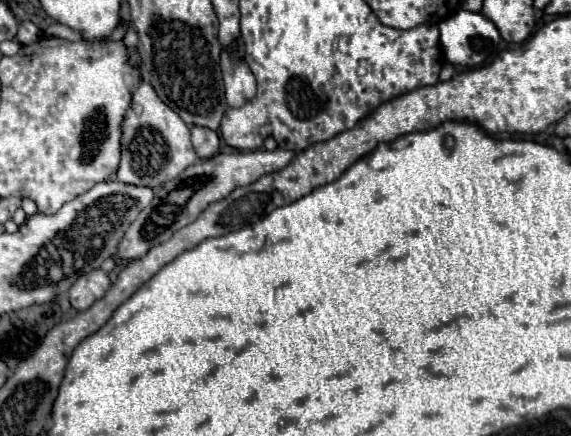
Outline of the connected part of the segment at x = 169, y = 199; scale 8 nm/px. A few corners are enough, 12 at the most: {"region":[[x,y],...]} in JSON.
{"region":[[294,152],[216,154],[156,190],[124,232],[110,272],[136,260],[234,188]]}

